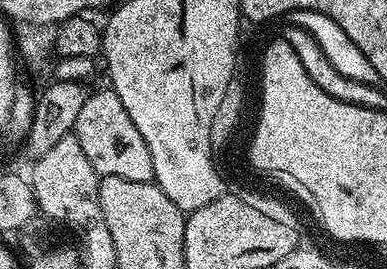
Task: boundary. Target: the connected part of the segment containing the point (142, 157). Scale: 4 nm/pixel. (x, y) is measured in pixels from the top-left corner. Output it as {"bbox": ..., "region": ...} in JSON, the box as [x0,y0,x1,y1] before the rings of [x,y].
{"bbox":[73,90,155,182],"region":[[[110,90],[92,91],[87,101],[81,106],[81,114],[77,114],[73,135],[81,142],[81,150],[85,150],[85,158],[93,166],[100,177],[116,176],[129,182],[152,182],[155,178],[153,158],[149,154],[149,146],[145,146],[145,138],[141,138],[141,130],[133,126],[133,118],[129,118],[129,110],[121,106],[121,98]]]}

